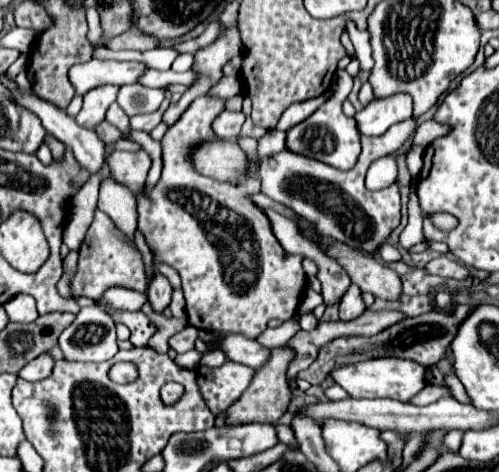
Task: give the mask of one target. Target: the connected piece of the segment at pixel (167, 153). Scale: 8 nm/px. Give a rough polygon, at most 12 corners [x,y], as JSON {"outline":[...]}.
{"outline":[[197,97],[137,197],[197,329],[257,339],[307,277],[249,197],[197,175],[225,101]]}

